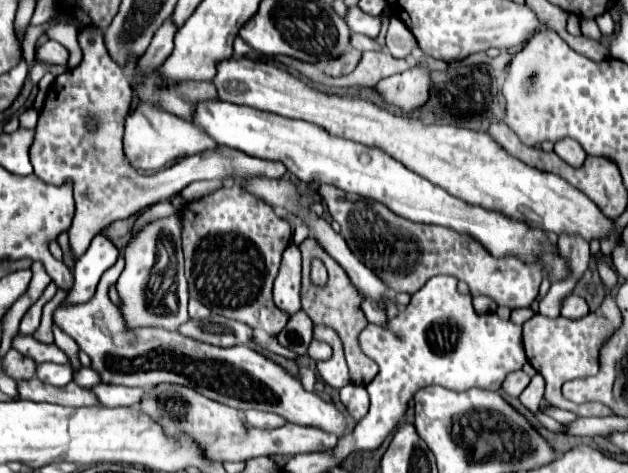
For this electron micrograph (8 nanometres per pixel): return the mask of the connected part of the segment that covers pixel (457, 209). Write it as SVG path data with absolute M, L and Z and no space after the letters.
M204 100L198 102L192 120L212 136L220 146L228 146L250 156L280 162L286 166L290 174L308 184L330 184L334 188L344 190L346 194L358 194L362 198L376 200L384 204L388 210L416 224L434 224L450 228L458 234L466 234L480 242L494 258L514 256L524 264L540 262L544 276L550 282L560 282L570 278L570 262L560 256L558 246L550 242L550 238L538 230L530 228L526 222L508 218L502 212L486 210L476 204L468 204L444 188L432 184L424 176L418 176L412 170L406 170L398 160L388 156L380 148L364 146L354 140L338 138L324 128L304 122L280 118L276 114L268 114L262 110L254 110L250 106L238 106L222 100Z

